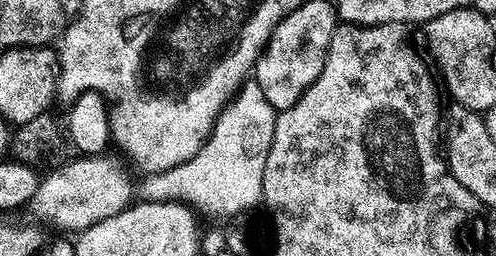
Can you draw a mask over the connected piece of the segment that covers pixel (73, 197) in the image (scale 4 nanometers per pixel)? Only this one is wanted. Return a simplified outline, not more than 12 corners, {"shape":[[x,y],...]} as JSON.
{"shape":[[110,154],[52,167],[30,210],[78,234],[130,208],[137,184]]}

